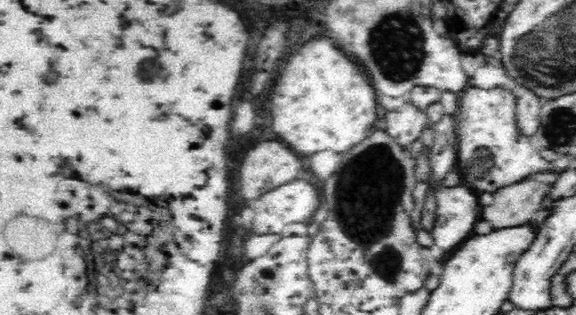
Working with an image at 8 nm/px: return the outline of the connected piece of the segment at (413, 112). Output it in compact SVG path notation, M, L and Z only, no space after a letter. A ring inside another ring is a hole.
M405 103L405 107L401 107L397 113L387 113L384 119L387 122L387 134L402 149L420 143L423 130L431 124L427 114L410 103Z

